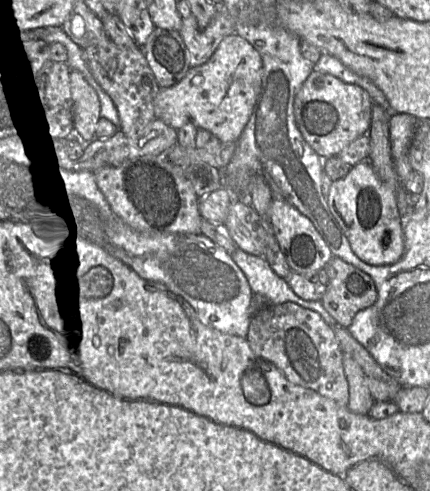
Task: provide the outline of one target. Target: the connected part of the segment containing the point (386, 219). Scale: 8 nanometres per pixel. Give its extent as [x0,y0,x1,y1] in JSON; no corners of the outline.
[326,160,404,265]

